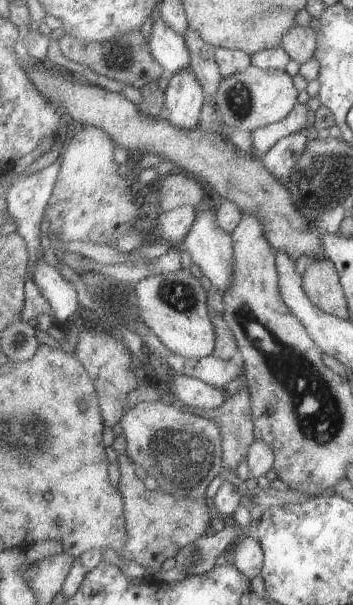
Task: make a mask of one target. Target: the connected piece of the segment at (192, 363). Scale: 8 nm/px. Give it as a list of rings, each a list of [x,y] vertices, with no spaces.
[[[169,354],[165,364],[174,372],[199,378],[222,390],[225,384],[245,374],[244,364],[237,364],[232,358],[221,360],[213,354],[203,358],[185,358],[179,354]]]

